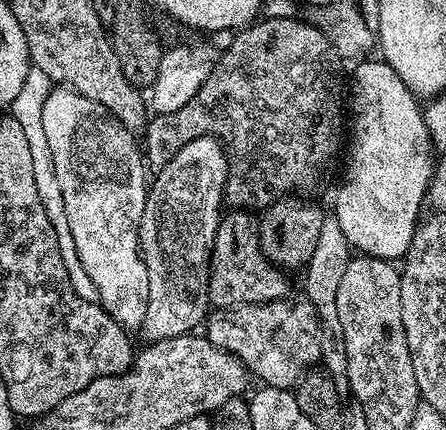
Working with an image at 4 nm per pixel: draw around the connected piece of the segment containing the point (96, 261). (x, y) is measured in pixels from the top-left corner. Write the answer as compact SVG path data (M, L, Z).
M62 86L52 87L45 99L41 122L49 141L49 154L53 154L53 170L61 185L61 198L65 198L65 215L69 218L73 246L77 246L77 258L81 258L85 274L89 274L93 286L97 286L97 302L122 328L139 330L149 302L149 274L139 246L139 223L147 201L149 175L140 141L138 144L136 133L105 110L105 106Z

